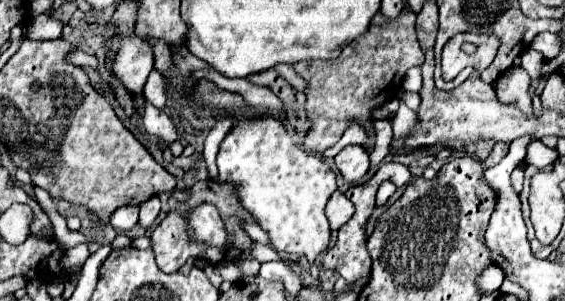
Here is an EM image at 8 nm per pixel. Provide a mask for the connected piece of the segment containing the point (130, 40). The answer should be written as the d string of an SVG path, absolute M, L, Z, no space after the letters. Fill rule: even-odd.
M127 34L121 40L119 50L113 56L113 76L133 94L141 94L143 84L153 70L153 50L145 40L135 34Z

